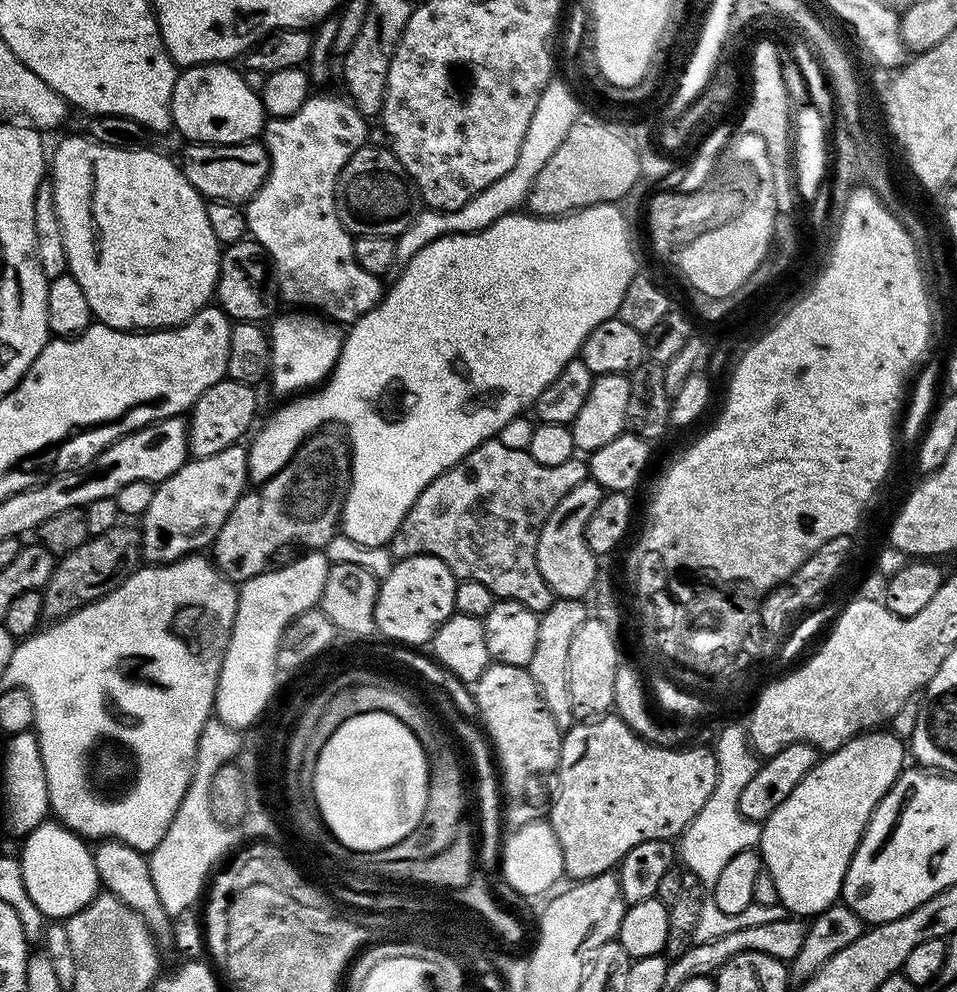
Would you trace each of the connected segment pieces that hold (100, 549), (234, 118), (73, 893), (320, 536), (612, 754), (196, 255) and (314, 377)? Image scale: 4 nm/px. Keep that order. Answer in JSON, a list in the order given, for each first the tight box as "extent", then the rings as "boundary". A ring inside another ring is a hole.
[{"extent":[42,522,142,621],"boundary":[[[121,522],[106,530],[106,534],[89,536],[86,542],[82,542],[82,546],[78,546],[78,550],[70,550],[57,559],[56,568],[50,574],[50,582],[46,582],[42,589],[45,621],[62,620],[87,604],[112,595],[113,590],[136,571],[142,560],[140,530],[128,524],[131,523]]]},{"extent":[172,62,266,144],"boundary":[[[224,62],[193,64],[183,69],[182,78],[174,82],[172,122],[188,142],[198,144],[247,144],[263,133],[266,113],[260,93],[251,88]]]},{"extent":[18,822,101,922],"boundary":[[[59,822],[40,824],[33,832],[23,837],[22,844],[24,844],[24,849],[18,852],[18,859],[22,866],[22,882],[26,882],[26,894],[30,894],[34,906],[38,906],[38,910],[44,917],[56,922],[63,921],[85,908],[101,891],[100,876],[96,872],[92,857],[93,849],[63,824]]]},{"extent":[212,430,352,582],"boundary":[[[336,430],[315,432],[278,474],[238,498],[234,510],[222,522],[222,530],[212,539],[212,563],[229,580],[243,582],[265,571],[268,559],[279,548],[305,544],[308,550],[327,549],[340,528],[340,512],[351,475],[352,458],[345,437]]]},{"extent":[550,714,716,881],"boundary":[[[615,714],[597,716],[591,720],[573,723],[572,727],[563,733],[560,741],[560,766],[558,775],[554,780],[554,795],[550,801],[550,823],[558,840],[558,846],[562,852],[564,871],[573,881],[588,880],[603,872],[610,872],[620,863],[621,858],[638,842],[646,842],[650,838],[662,838],[675,841],[680,833],[688,827],[688,823],[706,806],[710,794],[716,785],[716,753],[708,746],[692,746],[689,748],[659,748],[650,742],[646,742],[622,718]]]},{"extent":[50,135,222,330],"boundary":[[[87,135],[68,136],[56,148],[56,153],[50,156],[50,179],[52,181],[52,189],[54,190],[54,206],[58,210],[58,222],[62,226],[62,242],[66,242],[66,258],[68,259],[68,272],[78,282],[78,286],[82,286],[82,294],[86,294],[86,302],[90,302],[90,310],[93,317],[99,323],[110,326],[111,328],[122,328],[125,330],[155,330],[158,328],[175,328],[178,324],[185,324],[194,313],[203,308],[209,307],[210,301],[213,299],[216,283],[218,282],[218,270],[220,269],[220,253],[222,246],[218,242],[218,238],[214,238],[214,230],[210,230],[210,218],[206,218],[206,200],[200,195],[198,190],[194,190],[194,186],[190,186],[190,182],[184,177],[184,171],[180,169],[179,163],[175,159],[172,160],[168,156],[163,156],[160,152],[155,152],[149,146],[141,146],[138,148],[111,148],[105,144],[99,144],[93,140],[89,140]]]},{"extent":[268,310,343,396],"boundary":[[[306,310],[279,313],[271,324],[268,328],[272,364],[270,385],[272,384],[281,396],[290,396],[311,389],[326,380],[341,352],[343,329],[335,321]]]}]

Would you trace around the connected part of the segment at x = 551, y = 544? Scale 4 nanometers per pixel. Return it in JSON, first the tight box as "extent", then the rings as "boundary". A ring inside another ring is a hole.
{"extent":[538,478,605,600],"boundary":[[[590,478],[583,480],[558,506],[554,506],[554,514],[546,518],[538,538],[538,570],[542,578],[552,588],[557,597],[565,600],[578,600],[587,597],[593,591],[596,576],[596,557],[586,546],[584,531],[586,522],[590,522],[590,514],[598,510],[598,502],[605,496],[603,488],[599,488]]]}

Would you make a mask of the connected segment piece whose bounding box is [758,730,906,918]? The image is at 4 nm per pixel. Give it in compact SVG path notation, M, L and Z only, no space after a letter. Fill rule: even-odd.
M873 730L871 732L861 732L860 735L848 740L838 749L837 752L829 752L810 770L810 774L806 774L806 778L802 778L802 782L798 782L798 786L794 786L794 790L790 790L790 798L786 798L786 802L782 802L782 806L778 806L778 810L774 810L774 814L770 814L770 818L763 821L760 829L760 843L758 851L762 857L763 867L770 874L770 878L774 878L774 886L778 890L778 898L780 904L793 917L796 918L811 918L818 915L822 910L826 910L831 904L837 903L841 899L844 891L844 879L846 878L846 870L852 861L854 850L858 846L858 842L862 838L862 834L866 830L866 826L872 817L872 811L878 806L878 802L890 790L900 773L906 767L906 744L901 740L895 732L891 730Z

